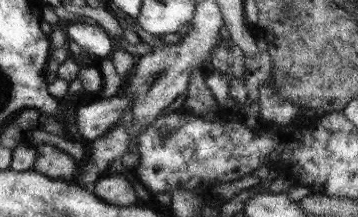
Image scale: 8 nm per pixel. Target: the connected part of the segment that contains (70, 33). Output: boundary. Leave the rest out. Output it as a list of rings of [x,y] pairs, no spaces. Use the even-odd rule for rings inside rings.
[[[82,22],[67,25],[67,39],[77,43],[83,51],[95,54],[98,59],[109,56],[113,51],[113,41],[105,29]]]

